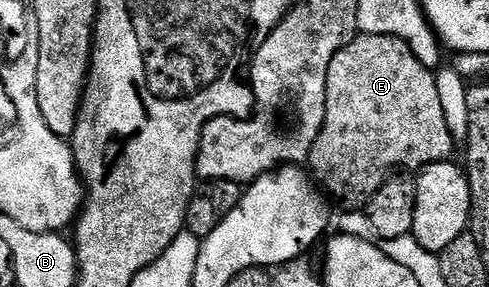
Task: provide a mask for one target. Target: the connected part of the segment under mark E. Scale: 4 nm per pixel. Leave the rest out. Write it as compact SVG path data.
M368 33L357 35L336 52L328 68L326 119L320 132L315 134L313 141L316 142L308 153L307 168L317 186L335 204L337 201L348 209L367 206L372 196L385 188L387 181L384 180L391 169L416 171L453 156L452 133L447 120L433 70L423 66L401 40Z

